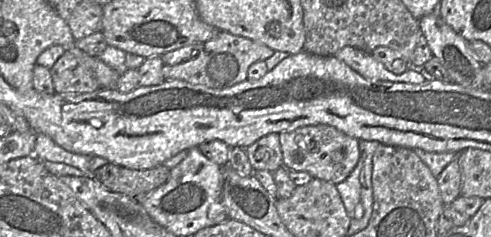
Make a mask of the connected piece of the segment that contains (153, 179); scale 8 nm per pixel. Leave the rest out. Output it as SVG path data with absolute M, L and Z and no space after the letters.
M108 162L94 172L94 178L107 189L141 202L168 180L170 171L163 164L146 170L132 170Z

